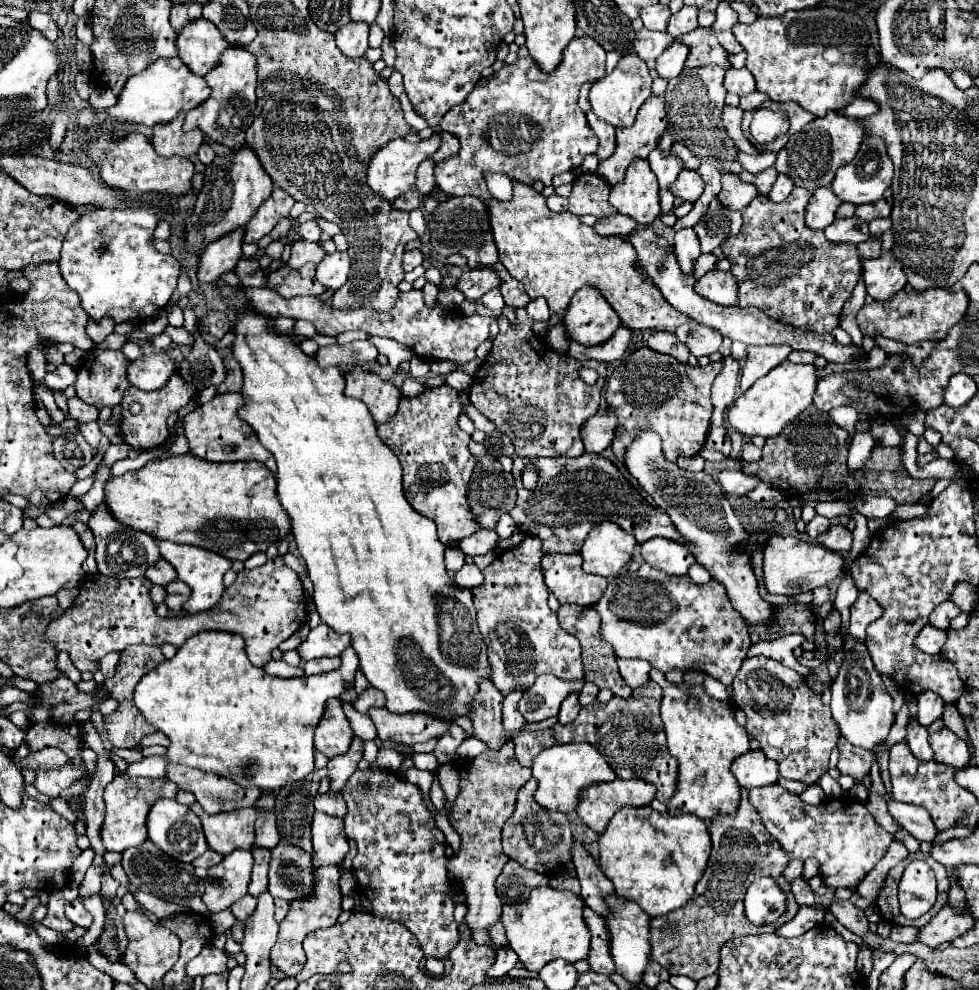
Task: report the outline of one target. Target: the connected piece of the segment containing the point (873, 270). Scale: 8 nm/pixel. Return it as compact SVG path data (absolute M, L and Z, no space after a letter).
M892 250L882 252L874 260L864 260L862 268L866 290L874 300L888 300L908 284L908 278L904 276L900 262L892 260Z

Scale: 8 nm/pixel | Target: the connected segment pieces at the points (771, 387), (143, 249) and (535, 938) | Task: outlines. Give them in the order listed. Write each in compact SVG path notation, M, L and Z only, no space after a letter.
M790 360L782 362L780 366L770 370L764 378L754 382L752 388L748 388L748 392L744 392L740 398L734 400L734 404L730 406L726 414L728 426L732 426L734 430L746 436L760 434L768 438L768 436L780 434L780 430L790 420L794 420L798 414L802 414L812 404L816 380L818 380L816 370L818 368L814 364L794 364Z
M98 208L92 214L82 214L76 224L70 226L64 238L64 246L60 252L60 270L66 284L78 292L80 306L88 312L90 318L100 320L104 316L112 318L116 324L130 322L138 324L150 316L154 316L158 310L162 310L174 290L176 280L180 272L180 264L170 254L160 254L152 242L154 242L154 230L158 226L158 216L148 208L128 208L128 210L108 210Z
M550 886L534 888L524 904L504 904L502 924L510 940L510 948L518 954L528 970L540 972L550 960L562 958L568 962L586 960L590 952L590 928L584 920L584 900L570 890L556 890Z

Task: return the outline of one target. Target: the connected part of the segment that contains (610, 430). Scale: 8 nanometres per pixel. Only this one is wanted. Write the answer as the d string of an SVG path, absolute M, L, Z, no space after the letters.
M604 408L604 410L596 412L594 416L590 416L582 424L580 432L582 432L582 440L584 440L584 446L586 446L586 452L600 454L614 440L616 416L612 416L612 412L608 412L608 408Z

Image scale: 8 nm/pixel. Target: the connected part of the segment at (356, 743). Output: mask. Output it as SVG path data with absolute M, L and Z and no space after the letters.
M354 738L352 746L350 746L350 750L346 754L336 756L336 758L332 758L328 762L328 778L330 778L328 792L342 792L344 784L356 772L358 762L362 760L362 748L364 748L362 740Z

